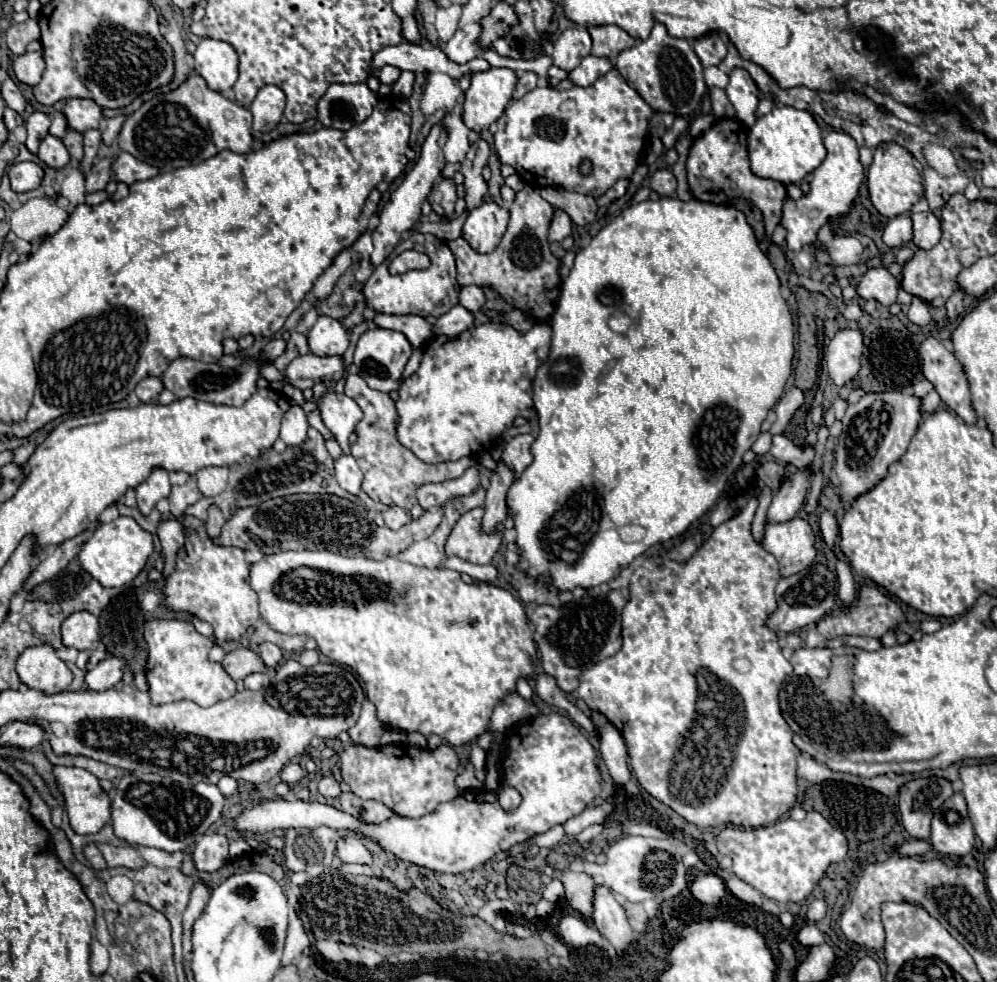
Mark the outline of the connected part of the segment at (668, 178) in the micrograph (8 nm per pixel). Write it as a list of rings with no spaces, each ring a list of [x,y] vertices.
[[[657,170],[651,176],[651,188],[661,196],[661,198],[669,198],[675,194],[677,188],[677,180],[671,174],[671,170]]]

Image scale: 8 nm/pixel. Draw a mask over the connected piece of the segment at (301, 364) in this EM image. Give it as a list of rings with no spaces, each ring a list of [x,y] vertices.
[[[305,354],[305,356],[297,356],[283,370],[283,380],[271,382],[271,388],[275,392],[281,392],[285,384],[291,384],[299,390],[305,390],[305,388],[313,388],[319,382],[331,384],[341,376],[343,376],[343,360],[339,356],[319,358],[315,354]]]

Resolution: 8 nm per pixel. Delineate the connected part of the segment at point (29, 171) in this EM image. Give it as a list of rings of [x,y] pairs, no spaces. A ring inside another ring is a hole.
[[[17,162],[9,168],[11,188],[15,192],[28,192],[40,186],[43,179],[43,168],[35,162]]]

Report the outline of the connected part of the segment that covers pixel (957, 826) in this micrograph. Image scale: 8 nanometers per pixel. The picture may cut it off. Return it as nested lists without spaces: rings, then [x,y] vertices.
[[[955,792],[935,812],[931,824],[931,844],[935,852],[947,856],[967,856],[975,848],[973,824],[967,816],[965,798]]]

